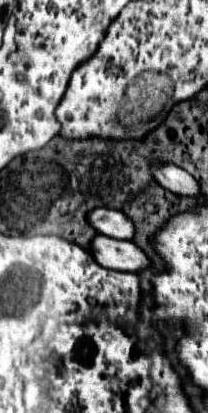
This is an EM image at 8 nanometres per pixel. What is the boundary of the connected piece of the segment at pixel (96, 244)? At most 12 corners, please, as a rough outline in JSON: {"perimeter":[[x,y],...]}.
{"perimeter":[[98,234],[96,262],[110,270],[140,272],[150,258],[128,240]]}

